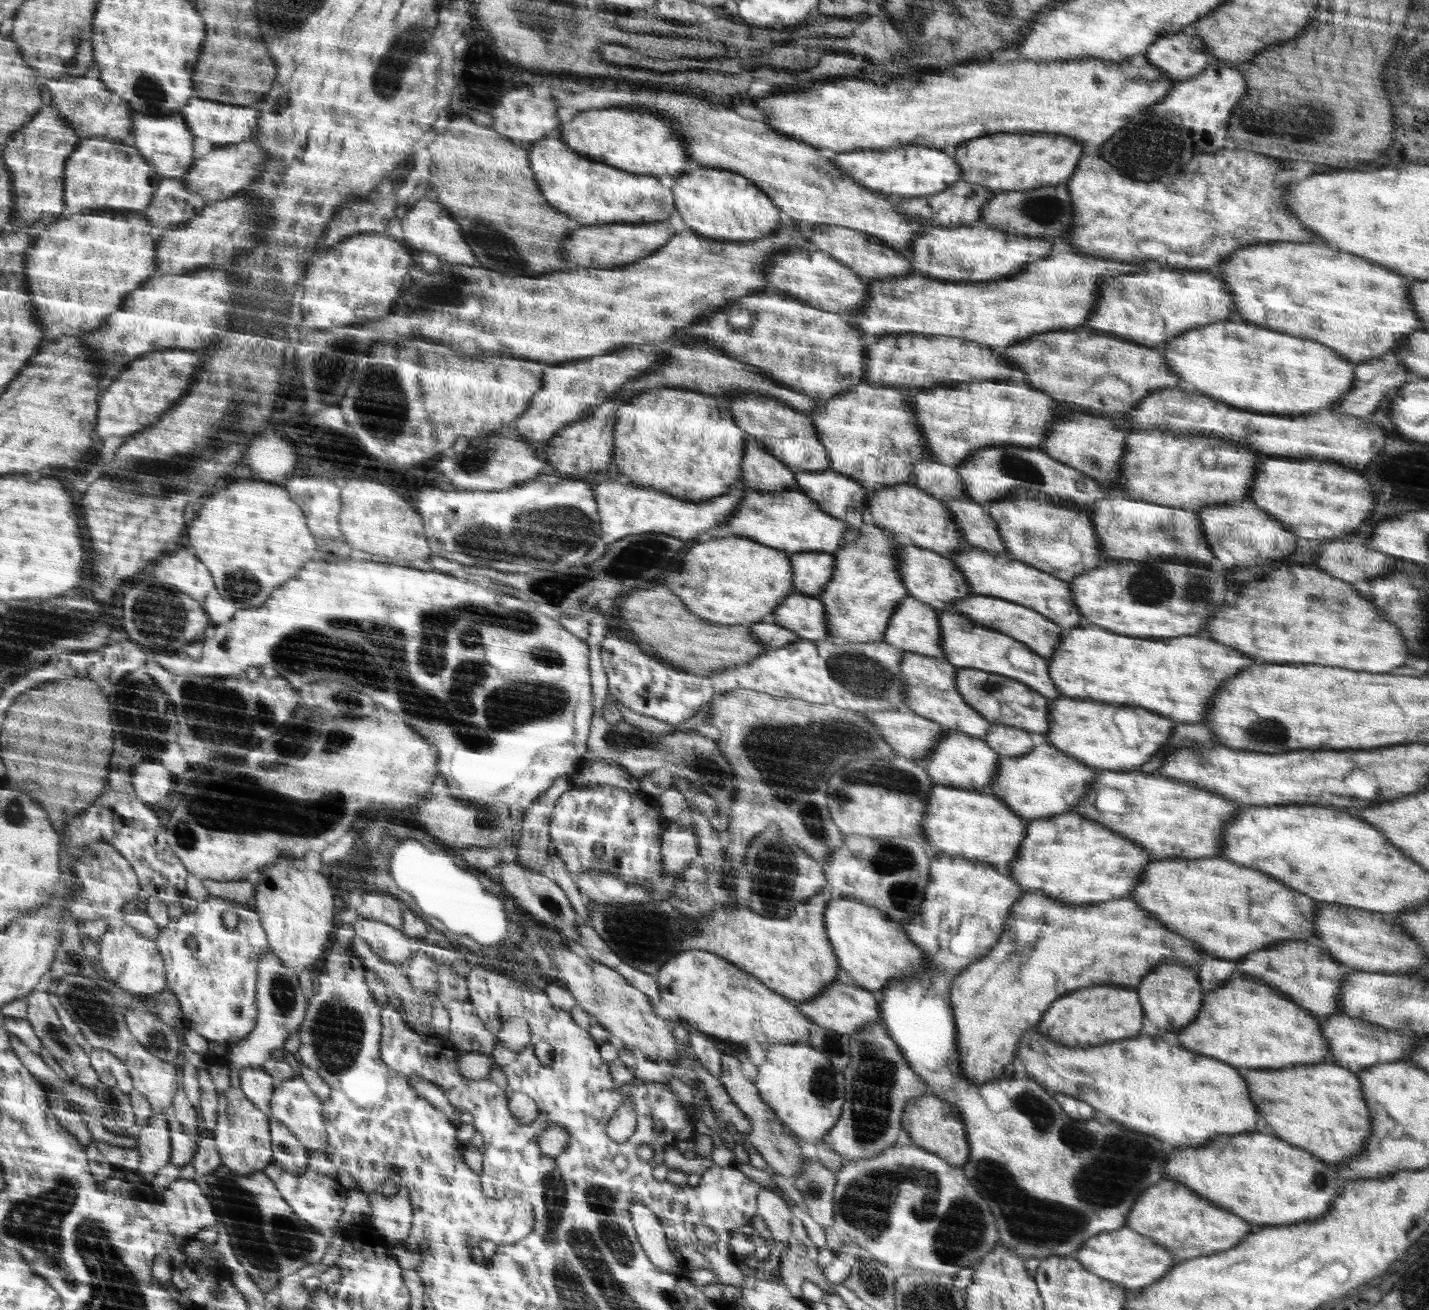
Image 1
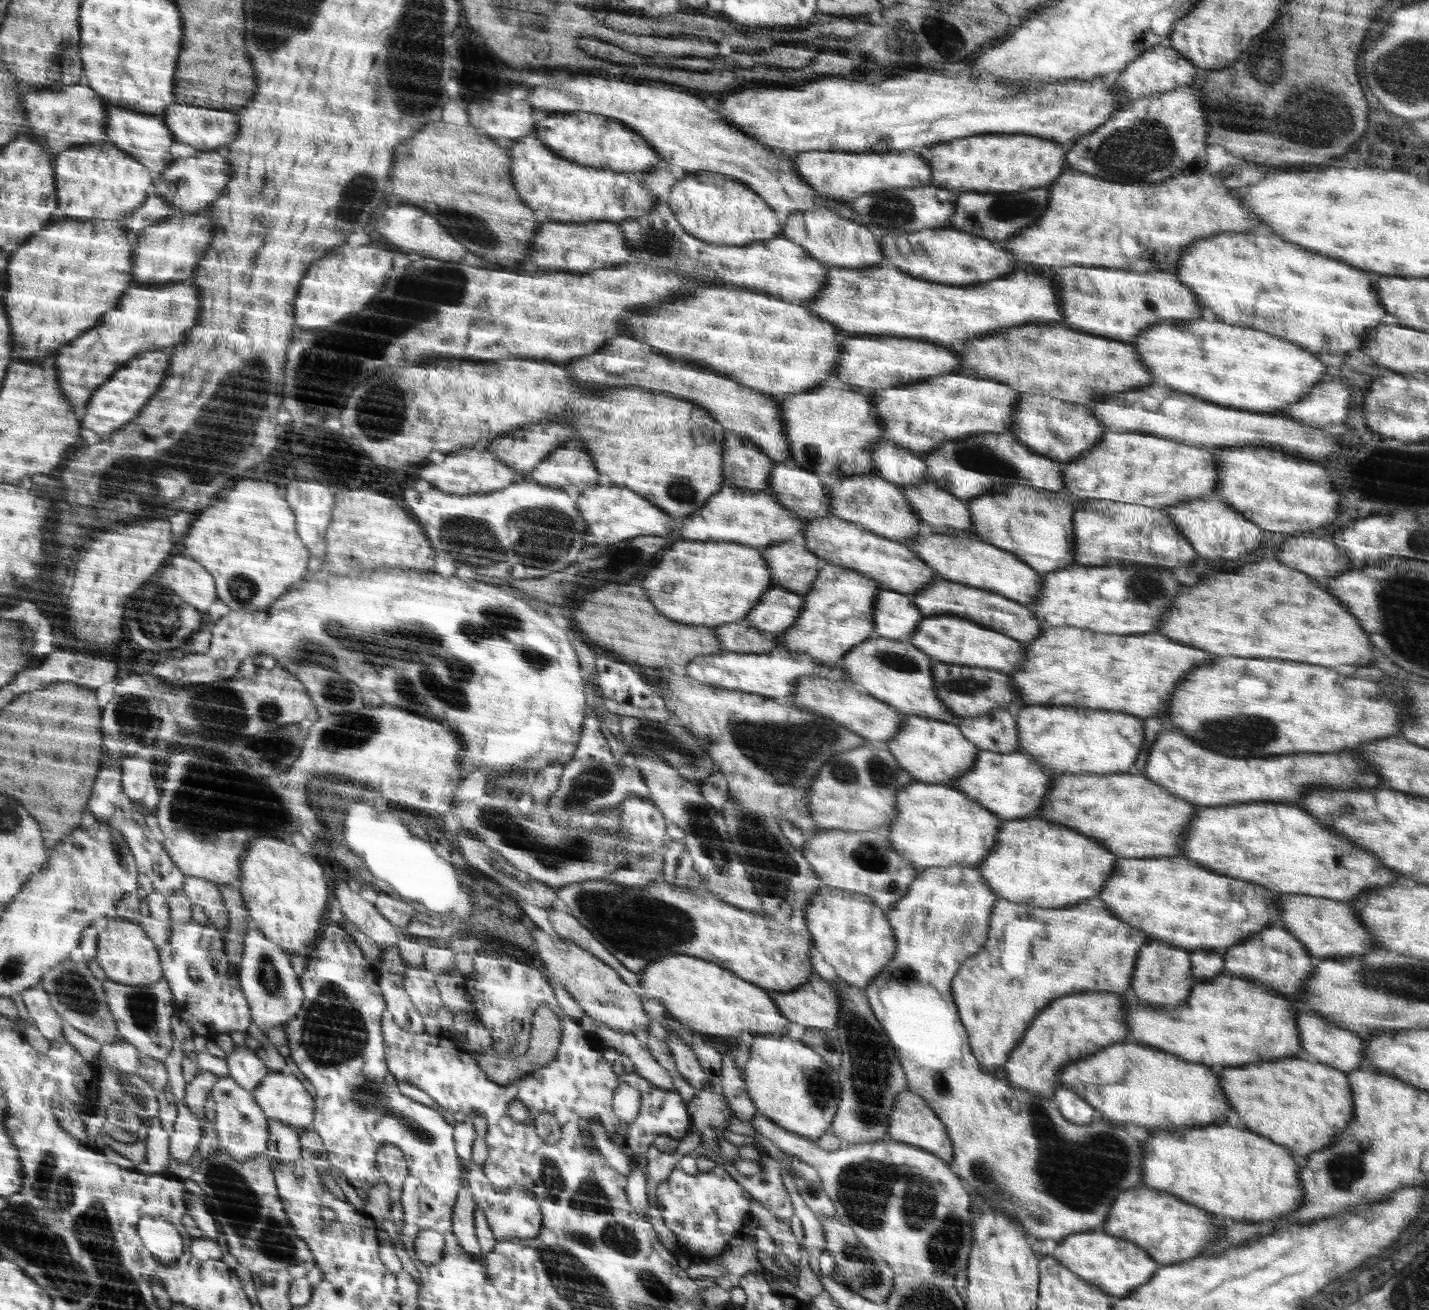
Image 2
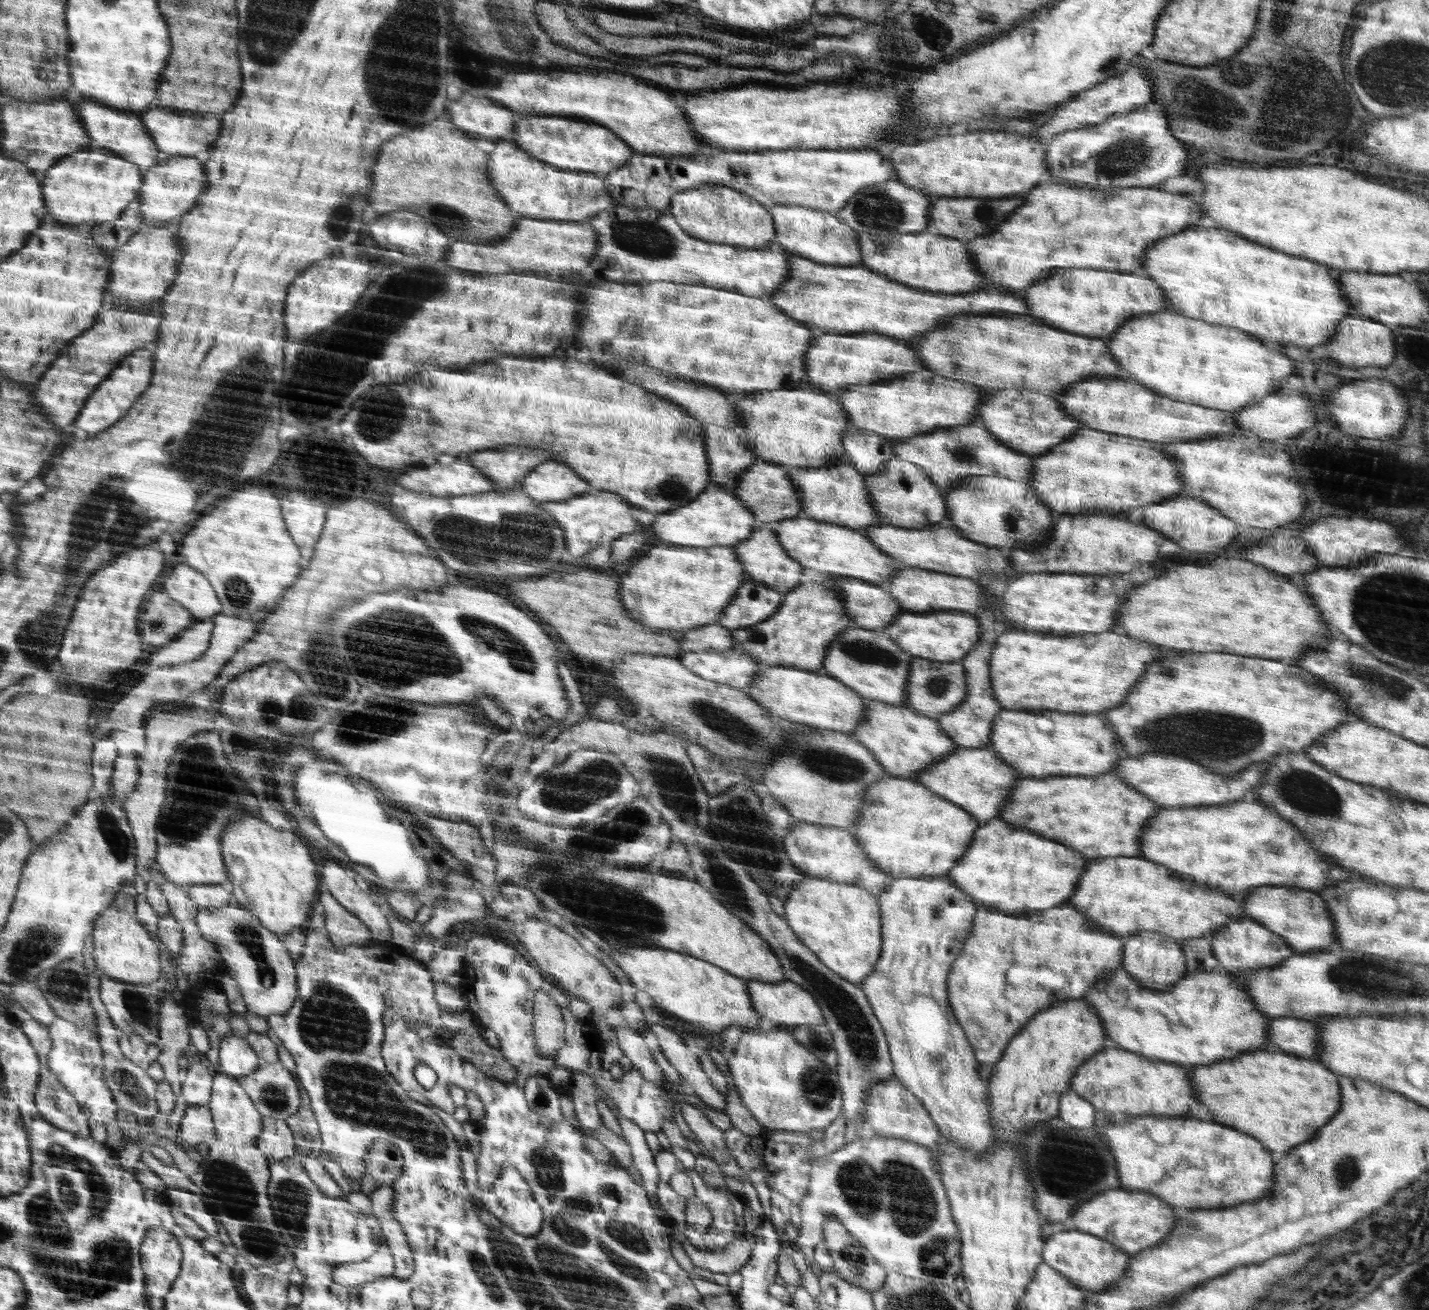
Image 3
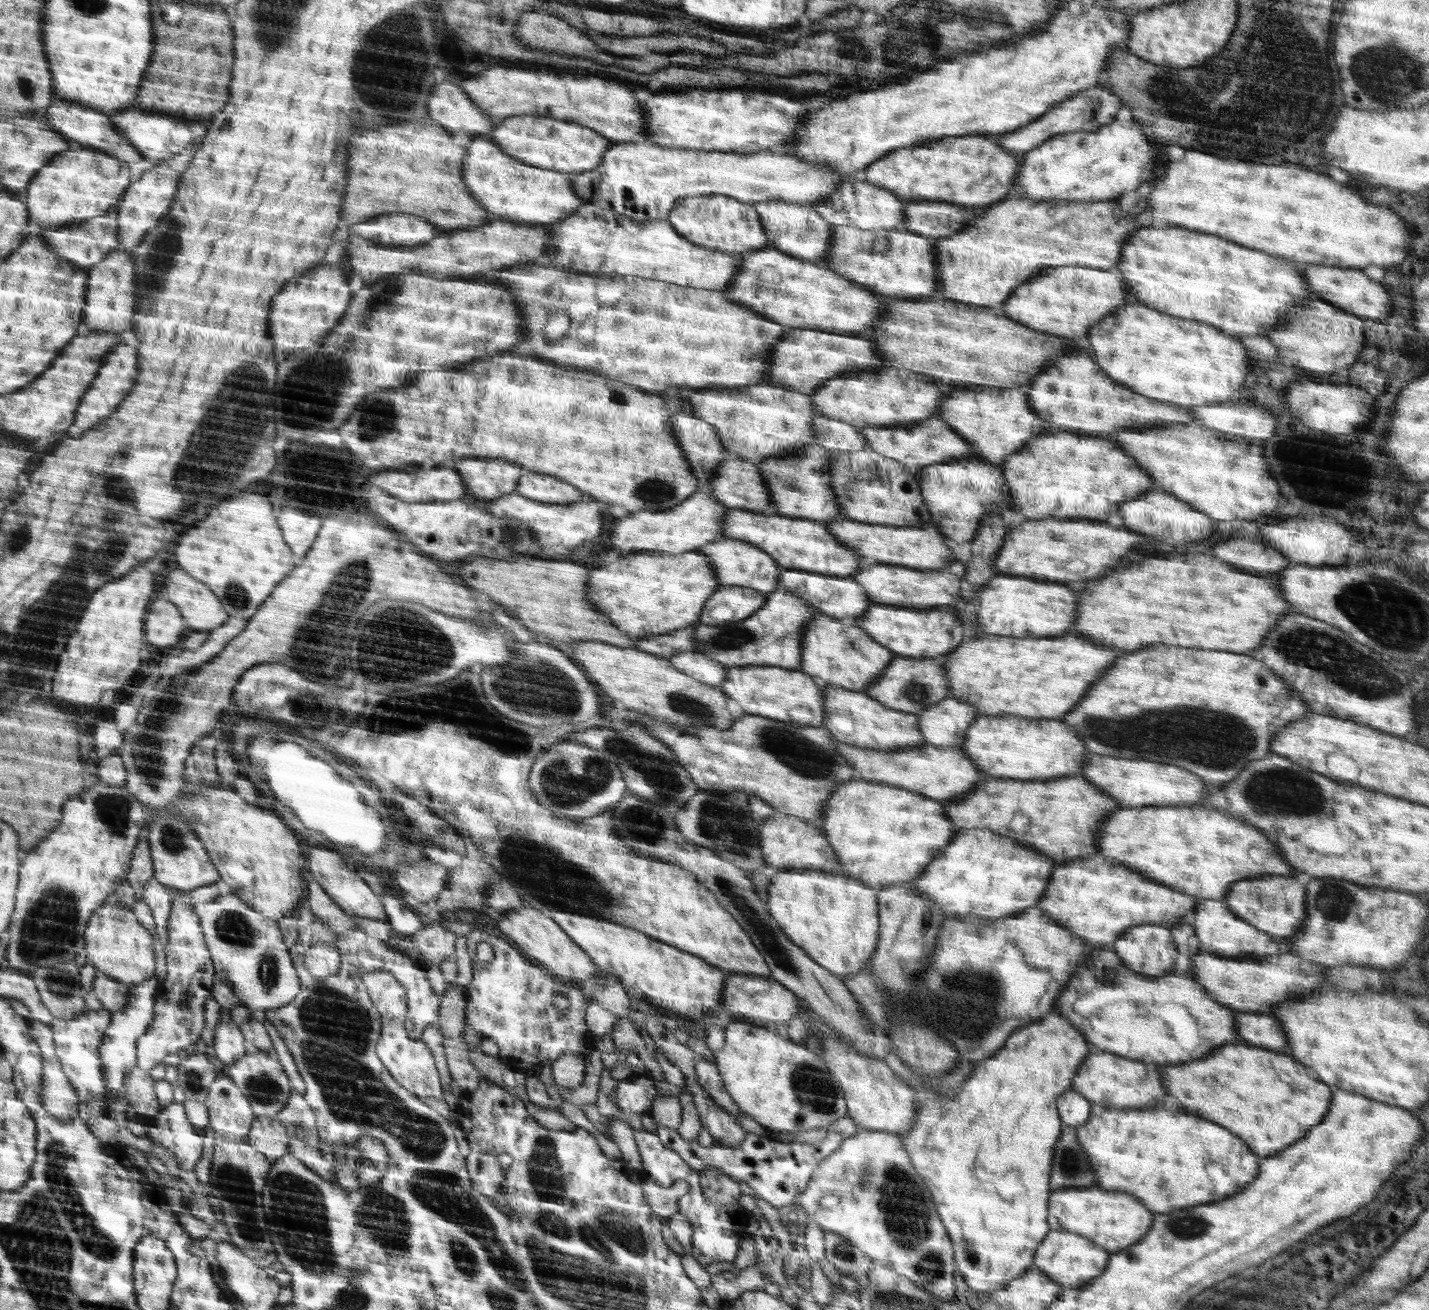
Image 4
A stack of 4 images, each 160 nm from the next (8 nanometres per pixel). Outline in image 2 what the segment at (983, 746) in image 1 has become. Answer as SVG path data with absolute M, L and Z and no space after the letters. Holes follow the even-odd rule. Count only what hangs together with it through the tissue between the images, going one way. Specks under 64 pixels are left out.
M906 715L900 734L882 747L888 748L901 768L912 773L917 781L924 783L952 782L961 779L976 767L980 746L970 741L954 723L929 719L918 715Z

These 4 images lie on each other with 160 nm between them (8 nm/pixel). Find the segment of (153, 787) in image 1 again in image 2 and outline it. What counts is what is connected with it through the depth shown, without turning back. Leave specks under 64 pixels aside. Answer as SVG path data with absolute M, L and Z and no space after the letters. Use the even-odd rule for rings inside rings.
M128 758L124 760L124 788L130 798L142 800L148 794L150 784L156 780L156 766L146 758Z

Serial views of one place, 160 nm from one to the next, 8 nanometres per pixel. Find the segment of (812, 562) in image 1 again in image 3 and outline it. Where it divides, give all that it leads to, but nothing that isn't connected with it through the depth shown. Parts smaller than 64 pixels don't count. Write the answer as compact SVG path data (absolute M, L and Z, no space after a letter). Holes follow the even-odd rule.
M770 526L758 527L744 542L736 543L732 547L740 555L741 564L744 564L749 580L768 585L782 594L792 591L804 581L802 573L804 565L788 555L781 544L780 537Z

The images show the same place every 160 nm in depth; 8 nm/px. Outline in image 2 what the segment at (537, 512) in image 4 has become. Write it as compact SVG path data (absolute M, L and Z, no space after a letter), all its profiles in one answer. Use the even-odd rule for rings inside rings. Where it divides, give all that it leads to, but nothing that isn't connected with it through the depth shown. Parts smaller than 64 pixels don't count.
M621 485L587 486L578 492L577 508L580 508L581 516L589 523L588 544L594 546L608 546L614 542L622 542L634 536L666 536L671 535L668 527L669 513L656 505L653 501L636 493L633 489Z

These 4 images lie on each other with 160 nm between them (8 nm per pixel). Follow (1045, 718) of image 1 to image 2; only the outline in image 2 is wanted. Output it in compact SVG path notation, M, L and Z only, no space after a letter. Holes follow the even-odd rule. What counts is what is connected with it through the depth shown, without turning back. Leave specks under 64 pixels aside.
M936 661L934 677L936 677L936 689L938 689L940 699L958 716L992 715L994 711L1002 709L1015 712L1029 706L1025 704L1024 696L1021 696L1020 688L1017 688L1013 677L998 669L968 667Z

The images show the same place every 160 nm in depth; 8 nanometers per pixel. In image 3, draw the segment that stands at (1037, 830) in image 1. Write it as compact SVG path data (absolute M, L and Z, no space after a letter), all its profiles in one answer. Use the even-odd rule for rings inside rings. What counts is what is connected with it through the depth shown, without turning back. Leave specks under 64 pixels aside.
M994 818L980 826L973 846L968 848L958 860L958 864L946 875L952 876L954 883L971 894L973 900L978 900L981 908L996 909L1008 914L1024 914L1028 910L1046 911L1068 903L1090 862L1092 860L1086 860L1084 853L1078 852L1077 849Z

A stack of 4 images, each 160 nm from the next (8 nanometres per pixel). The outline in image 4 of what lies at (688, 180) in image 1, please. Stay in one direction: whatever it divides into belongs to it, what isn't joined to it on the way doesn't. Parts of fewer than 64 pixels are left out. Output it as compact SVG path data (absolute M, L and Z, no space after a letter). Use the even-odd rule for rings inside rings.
M688 196L676 203L667 219L686 240L720 252L747 255L748 250L762 249L768 242L768 235L762 230L760 213L753 203L743 203L732 196Z

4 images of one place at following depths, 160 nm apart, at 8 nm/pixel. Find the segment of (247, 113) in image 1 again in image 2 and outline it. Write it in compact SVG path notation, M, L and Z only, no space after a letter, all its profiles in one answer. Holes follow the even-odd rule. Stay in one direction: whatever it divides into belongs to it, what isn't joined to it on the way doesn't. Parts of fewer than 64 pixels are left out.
M186 103L174 104L168 112L163 112L162 117L168 121L169 128L172 129L176 141L193 146L198 152L210 151L213 149L225 149L228 142L236 138L240 131L240 119L238 113L232 109L200 108Z

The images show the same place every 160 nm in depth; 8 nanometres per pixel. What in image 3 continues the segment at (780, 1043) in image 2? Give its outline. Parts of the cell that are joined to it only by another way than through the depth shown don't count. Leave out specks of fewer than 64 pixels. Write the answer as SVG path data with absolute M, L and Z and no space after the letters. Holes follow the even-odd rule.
M743 1028L742 1031L743 1033L736 1044L736 1048L734 1048L734 1053L732 1056L729 1056L727 1062L729 1071L732 1073L733 1080L735 1081L736 1087L741 1095L741 1100L749 1107L750 1112L753 1113L753 1116L756 1117L758 1121L761 1121L761 1123L769 1129L807 1131L814 1133L828 1127L833 1120L836 1120L841 1115L844 1107L844 1094L841 1092L840 1076L837 1074L836 1067L830 1067L825 1063L825 1061L822 1061L818 1056L816 1056L815 1053L810 1052L804 1045L798 1044L798 1042L796 1042L796 1038L794 1036L792 1037L792 1035L787 1033L784 1029L772 1032L762 1031L758 1028Z

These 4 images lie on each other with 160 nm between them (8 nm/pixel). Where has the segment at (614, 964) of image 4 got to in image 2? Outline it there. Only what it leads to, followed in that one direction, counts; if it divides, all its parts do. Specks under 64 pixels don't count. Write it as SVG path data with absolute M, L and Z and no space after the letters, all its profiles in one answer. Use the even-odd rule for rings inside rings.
M674 955L664 959L653 960L645 970L639 973L639 984L646 998L656 998L667 1008L667 1012L678 1019L692 1034L695 1030L701 1033L731 1036L738 1039L740 1034L750 1032L757 1035L784 1035L792 1020L780 1011L770 992L761 986L747 981L725 966L714 964L714 961L702 960L701 957Z

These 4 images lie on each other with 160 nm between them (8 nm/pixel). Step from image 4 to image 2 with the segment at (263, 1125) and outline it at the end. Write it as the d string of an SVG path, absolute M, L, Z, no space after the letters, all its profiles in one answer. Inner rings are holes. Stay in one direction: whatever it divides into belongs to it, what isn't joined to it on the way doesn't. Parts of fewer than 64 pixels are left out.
M271 1119L269 1125L269 1146L266 1150L270 1158L292 1163L301 1158L300 1132L286 1121Z

